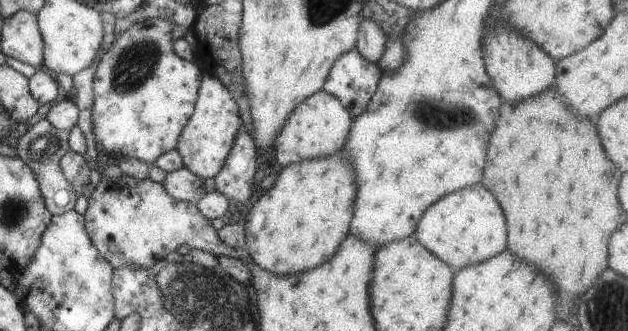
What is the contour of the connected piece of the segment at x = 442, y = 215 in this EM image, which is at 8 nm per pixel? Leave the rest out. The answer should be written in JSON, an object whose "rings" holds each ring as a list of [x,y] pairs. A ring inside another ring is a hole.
{"rings":[[[480,183],[464,186],[431,203],[420,216],[412,235],[452,269],[484,261],[506,247],[506,224],[494,196]]]}

